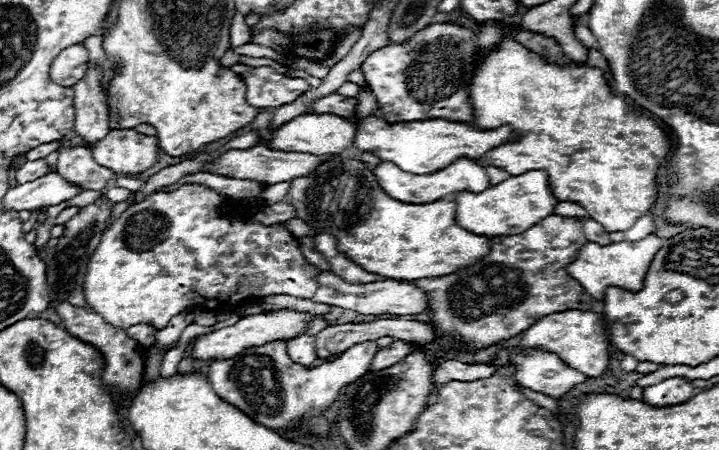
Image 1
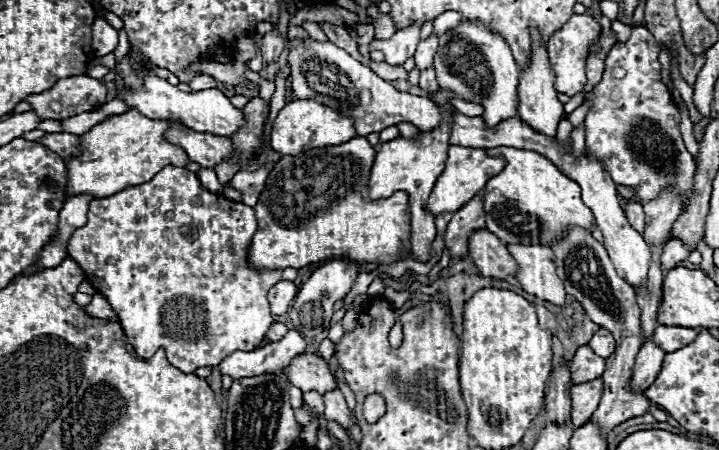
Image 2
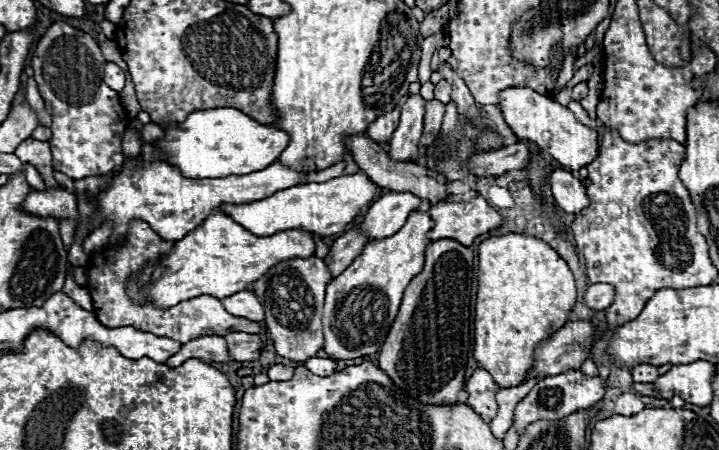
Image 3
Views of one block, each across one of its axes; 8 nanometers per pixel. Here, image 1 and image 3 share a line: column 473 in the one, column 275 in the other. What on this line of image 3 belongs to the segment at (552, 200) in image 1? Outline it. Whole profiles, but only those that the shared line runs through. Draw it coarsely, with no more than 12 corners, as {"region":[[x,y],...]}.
{"region":[[364,172],[220,212],[256,236],[342,232],[376,196]]}

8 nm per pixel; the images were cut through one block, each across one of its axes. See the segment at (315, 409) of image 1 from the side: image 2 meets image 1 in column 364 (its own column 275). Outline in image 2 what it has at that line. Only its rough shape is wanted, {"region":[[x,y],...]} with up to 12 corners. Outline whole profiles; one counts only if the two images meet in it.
{"region":[[292,328],[252,352],[232,352],[218,370],[232,380],[280,374],[306,340]]}

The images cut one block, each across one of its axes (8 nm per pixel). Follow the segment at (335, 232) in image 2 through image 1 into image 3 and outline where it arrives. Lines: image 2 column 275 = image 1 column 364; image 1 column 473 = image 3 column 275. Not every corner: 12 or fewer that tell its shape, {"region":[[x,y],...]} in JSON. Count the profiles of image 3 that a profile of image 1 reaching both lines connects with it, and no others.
{"region":[[228,214],[174,242],[144,290],[170,308],[246,290],[280,260],[312,256],[312,232],[260,238]]}

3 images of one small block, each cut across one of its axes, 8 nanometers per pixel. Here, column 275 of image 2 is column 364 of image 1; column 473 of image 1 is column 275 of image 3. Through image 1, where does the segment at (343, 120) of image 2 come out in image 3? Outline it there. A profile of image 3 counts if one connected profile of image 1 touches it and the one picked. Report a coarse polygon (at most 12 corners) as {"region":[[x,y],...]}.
{"region":[[236,108],[192,112],[154,144],[188,178],[264,170],[290,142]]}

